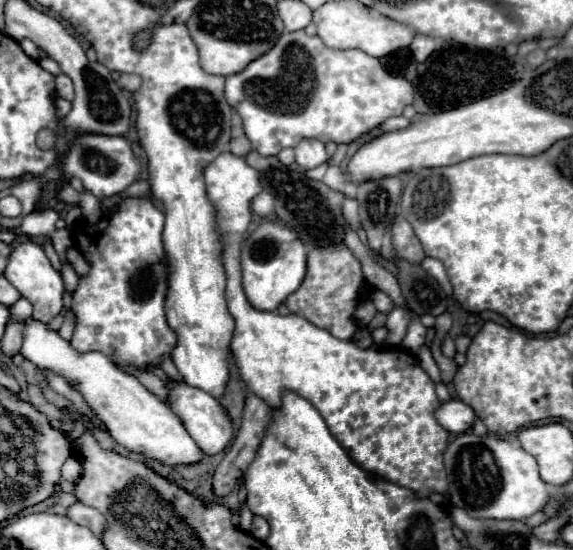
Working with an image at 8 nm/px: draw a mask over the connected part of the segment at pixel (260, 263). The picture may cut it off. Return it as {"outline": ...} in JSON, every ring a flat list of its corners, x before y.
{"outline":[[263,221,247,237,241,249,243,289,249,303,259,311,275,311,295,289,299,289,307,271,307,251,299,235,277,221]]}

